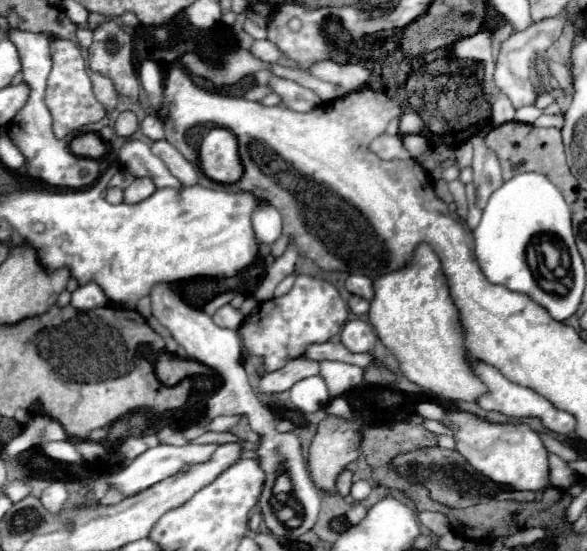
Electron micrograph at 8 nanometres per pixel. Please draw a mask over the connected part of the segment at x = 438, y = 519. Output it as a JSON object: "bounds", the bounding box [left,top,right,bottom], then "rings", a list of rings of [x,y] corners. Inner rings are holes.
{"bounds":[418,511,450,535],"rings":[[[422,511],[422,513],[418,515],[418,519],[420,519],[420,523],[422,523],[426,529],[430,529],[430,531],[436,533],[436,535],[446,535],[446,533],[450,531],[450,523],[448,523],[448,519],[446,519],[442,513]]]}

